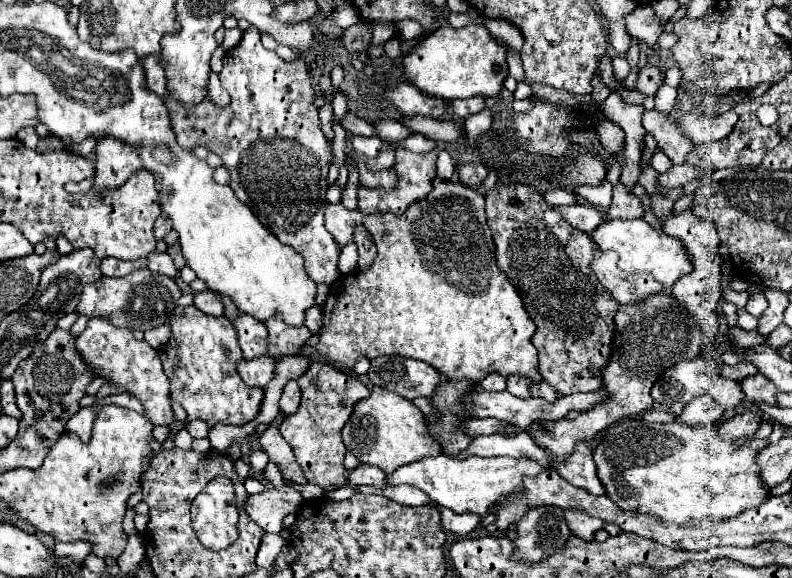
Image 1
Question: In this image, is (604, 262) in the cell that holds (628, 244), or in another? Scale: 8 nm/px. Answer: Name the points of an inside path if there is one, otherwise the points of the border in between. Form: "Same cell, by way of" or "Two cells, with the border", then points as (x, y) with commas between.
Two cells, with the border (596, 248), (604, 252), (615, 252), (619, 256), (618, 266), (621, 271), (628, 274), (651, 274), (663, 287), (666, 287), (668, 292)

